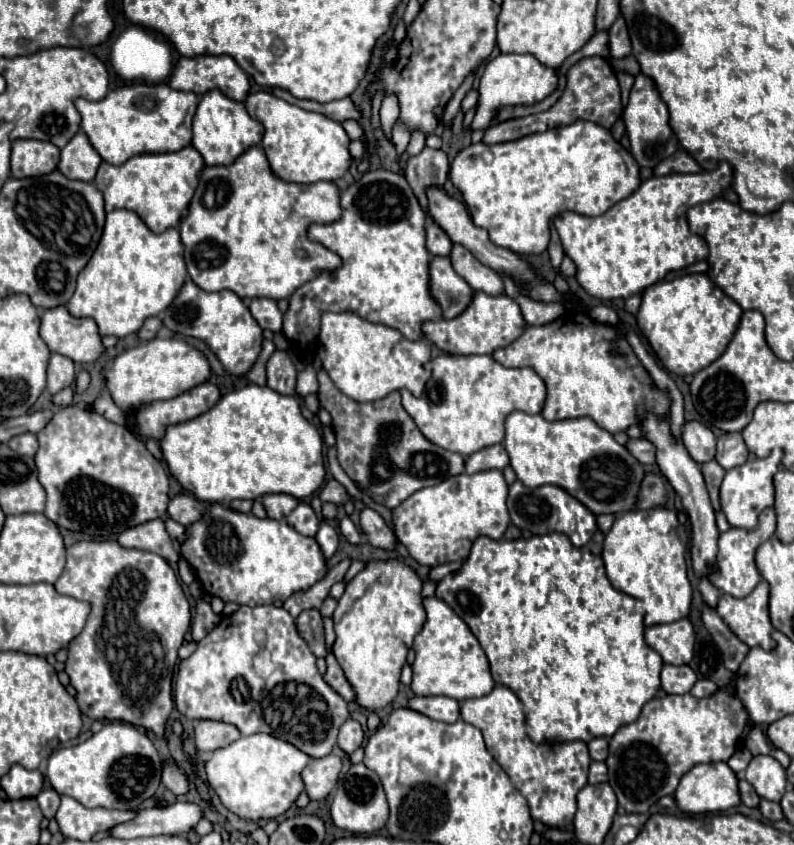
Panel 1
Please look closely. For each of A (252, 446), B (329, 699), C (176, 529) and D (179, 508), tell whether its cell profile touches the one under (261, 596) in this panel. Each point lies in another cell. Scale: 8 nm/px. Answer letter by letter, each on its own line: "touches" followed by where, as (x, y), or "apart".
A: touches (218, 502)
B: touches (256, 605)
C: touches (186, 537)
D: touches (201, 519)

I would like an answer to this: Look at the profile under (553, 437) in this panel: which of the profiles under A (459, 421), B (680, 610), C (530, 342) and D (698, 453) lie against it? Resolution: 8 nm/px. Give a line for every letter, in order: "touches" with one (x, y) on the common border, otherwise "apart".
A: touches (507, 417)
B: touches (625, 512)
C: touches (577, 417)
D: apart

